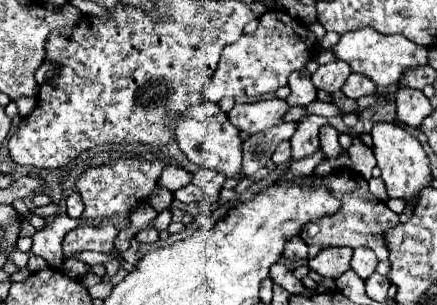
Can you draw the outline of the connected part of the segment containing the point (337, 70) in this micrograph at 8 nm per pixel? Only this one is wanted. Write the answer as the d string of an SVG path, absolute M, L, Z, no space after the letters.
M335 60L335 62L319 66L317 72L311 76L311 80L319 90L337 92L337 90L341 90L341 84L345 82L345 76L349 76L349 74L351 74L349 66L341 64L341 60Z

